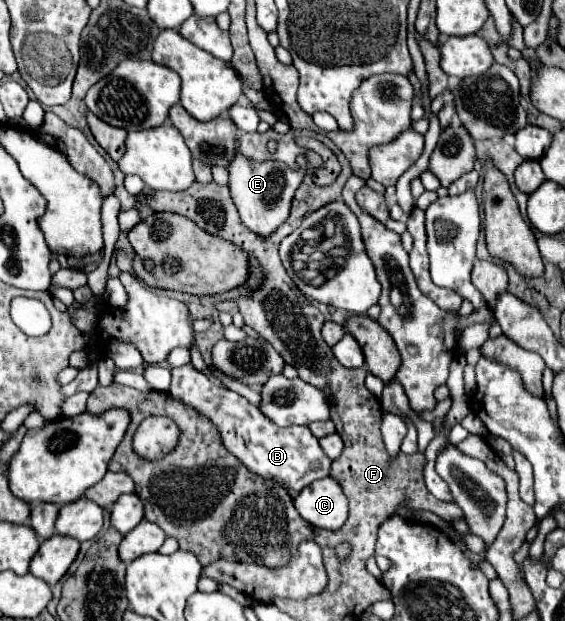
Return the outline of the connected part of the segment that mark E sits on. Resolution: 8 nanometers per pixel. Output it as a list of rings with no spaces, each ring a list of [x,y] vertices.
[[[237,150],[231,164],[227,166],[227,172],[229,172],[231,198],[241,214],[243,224],[257,234],[267,236],[287,220],[289,208],[291,208],[291,198],[305,174],[305,160],[299,160],[299,168],[293,170],[285,162],[279,162],[279,160],[265,160],[265,162],[247,160]]]

